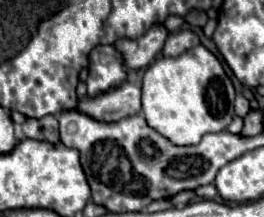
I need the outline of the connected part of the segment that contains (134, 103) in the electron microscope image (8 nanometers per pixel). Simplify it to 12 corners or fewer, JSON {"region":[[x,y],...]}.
{"region":[[124,82],[100,98],[78,102],[78,110],[118,122],[142,110],[140,88]]}

